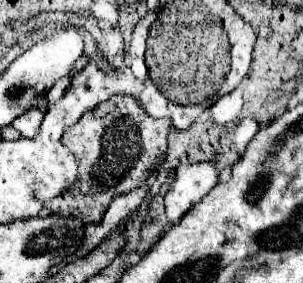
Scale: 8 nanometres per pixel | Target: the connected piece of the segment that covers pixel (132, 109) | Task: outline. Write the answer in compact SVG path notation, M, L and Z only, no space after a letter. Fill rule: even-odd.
M127 95L111 97L97 109L85 113L83 119L67 127L63 135L63 143L79 159L79 183L71 187L71 191L63 191L63 195L49 201L49 213L83 219L83 223L97 223L103 219L111 199L123 193L131 193L149 179L155 167L155 159L165 155L169 129L169 119L155 119L147 115L145 109Z

